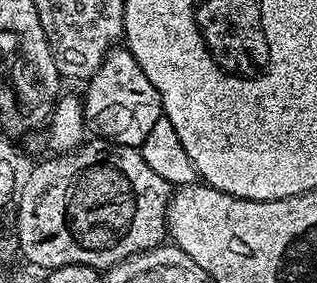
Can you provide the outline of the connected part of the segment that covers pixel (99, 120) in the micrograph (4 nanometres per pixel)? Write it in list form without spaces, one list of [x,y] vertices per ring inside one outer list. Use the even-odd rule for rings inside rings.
[[[113,48],[105,56],[105,60],[101,64],[101,68],[97,68],[97,72],[93,77],[86,79],[85,86],[87,91],[81,94],[83,104],[83,121],[89,127],[92,135],[98,136],[100,139],[108,142],[115,142],[118,146],[142,147],[145,136],[149,136],[149,132],[153,129],[153,124],[157,124],[157,120],[163,117],[163,105],[157,96],[157,88],[153,88],[153,84],[149,84],[149,76],[145,76],[145,72],[141,72],[141,64],[137,64],[137,60],[133,60],[133,56],[126,48]]]

